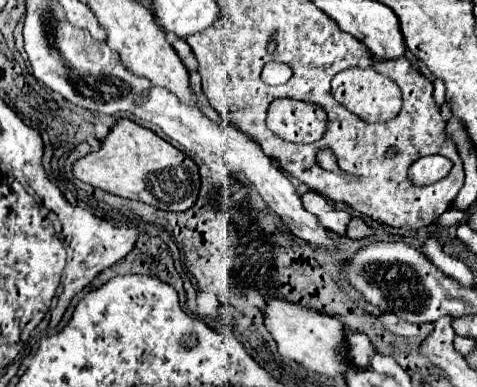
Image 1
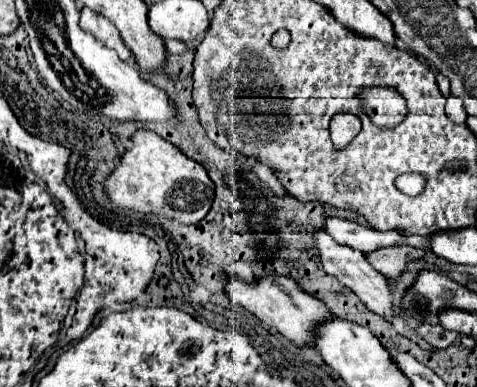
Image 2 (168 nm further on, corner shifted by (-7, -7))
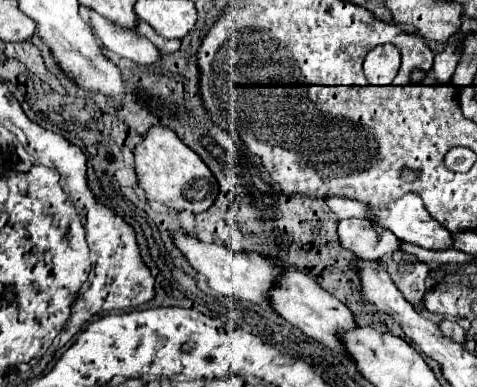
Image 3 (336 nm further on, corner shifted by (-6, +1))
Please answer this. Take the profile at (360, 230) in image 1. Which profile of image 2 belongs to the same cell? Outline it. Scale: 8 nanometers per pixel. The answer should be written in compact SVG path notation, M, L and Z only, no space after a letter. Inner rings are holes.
M387 246L387 248L377 248L375 252L369 252L367 260L381 274L395 278L411 260L417 260L417 258L423 258L423 256L425 256L425 250L419 250L419 248Z

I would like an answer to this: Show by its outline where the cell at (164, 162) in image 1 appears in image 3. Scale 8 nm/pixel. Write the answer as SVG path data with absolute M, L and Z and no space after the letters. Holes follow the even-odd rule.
M152 126L142 144L134 148L134 156L138 186L144 190L146 200L150 202L160 202L174 210L190 210L194 214L200 214L208 210L220 194L220 184L210 168L170 128Z

